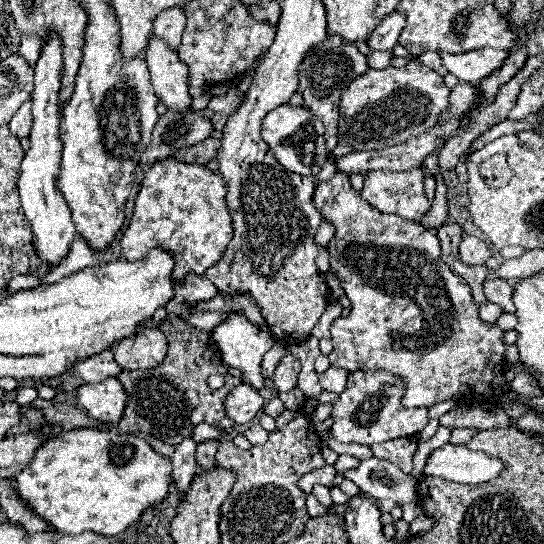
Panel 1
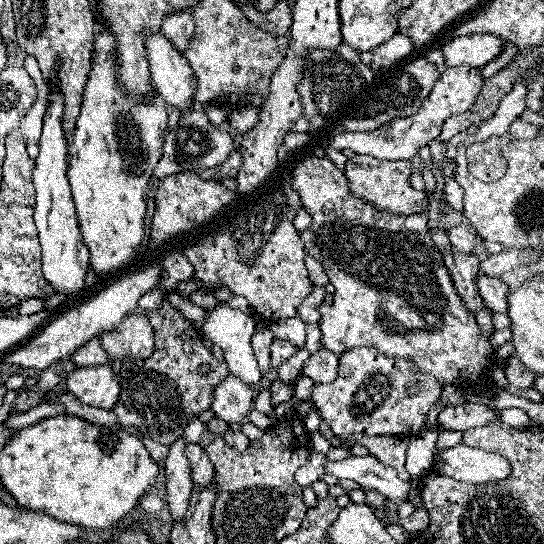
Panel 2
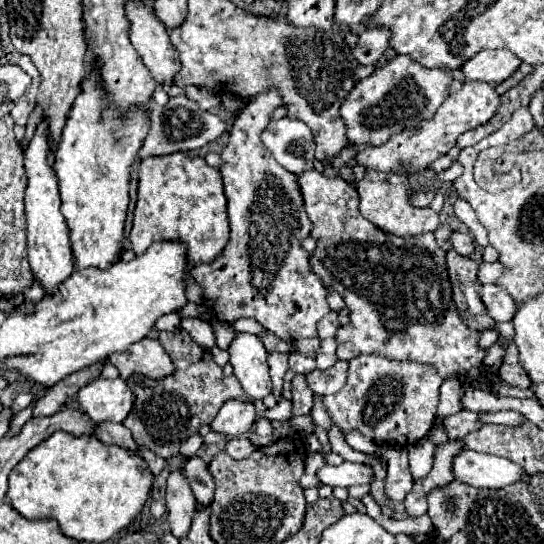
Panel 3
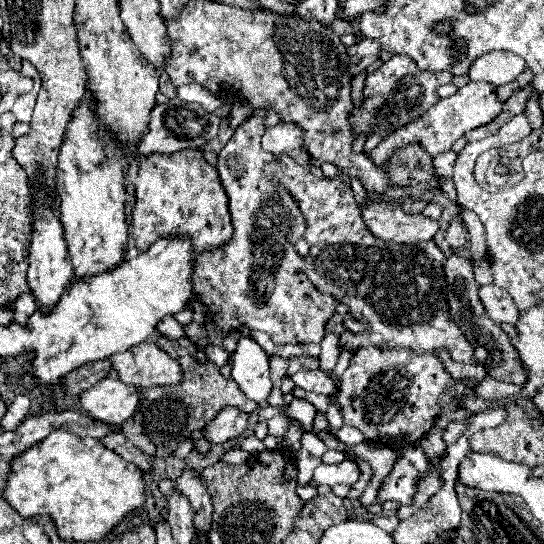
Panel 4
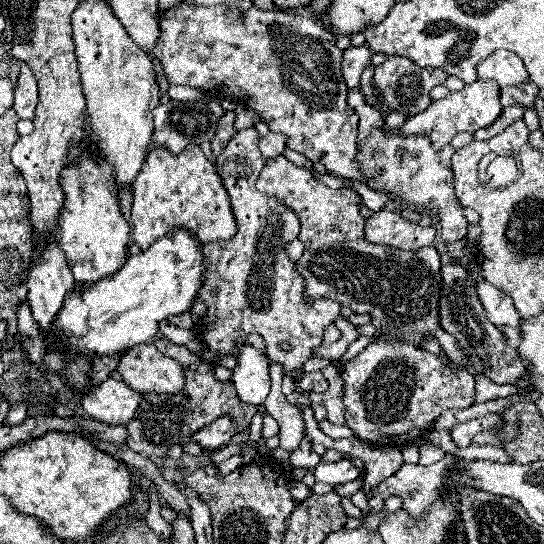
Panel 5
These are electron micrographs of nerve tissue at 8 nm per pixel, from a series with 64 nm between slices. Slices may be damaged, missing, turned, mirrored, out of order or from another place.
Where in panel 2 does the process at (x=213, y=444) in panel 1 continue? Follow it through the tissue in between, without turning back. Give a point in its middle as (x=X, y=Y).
(x=202, y=476)

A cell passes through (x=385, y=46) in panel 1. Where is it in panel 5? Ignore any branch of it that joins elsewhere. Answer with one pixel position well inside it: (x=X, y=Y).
(x=355, y=60)

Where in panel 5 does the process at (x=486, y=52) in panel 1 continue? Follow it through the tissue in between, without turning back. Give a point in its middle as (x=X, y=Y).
(x=504, y=67)

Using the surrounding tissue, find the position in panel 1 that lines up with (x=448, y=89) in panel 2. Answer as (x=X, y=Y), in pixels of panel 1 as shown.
(x=459, y=103)

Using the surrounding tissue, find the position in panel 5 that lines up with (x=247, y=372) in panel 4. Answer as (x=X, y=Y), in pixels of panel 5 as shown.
(x=247, y=372)

